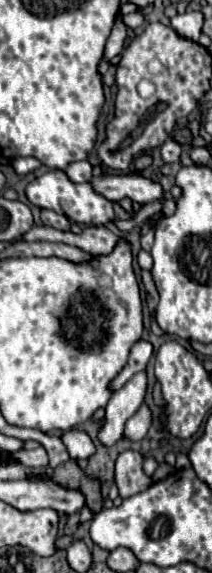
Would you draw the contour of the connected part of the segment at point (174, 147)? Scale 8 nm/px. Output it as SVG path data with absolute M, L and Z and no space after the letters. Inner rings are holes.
M168 139L162 147L160 147L160 155L162 155L162 161L164 163L174 163L174 161L178 161L178 157L180 157L180 151L182 151L182 147L174 141L174 139Z

